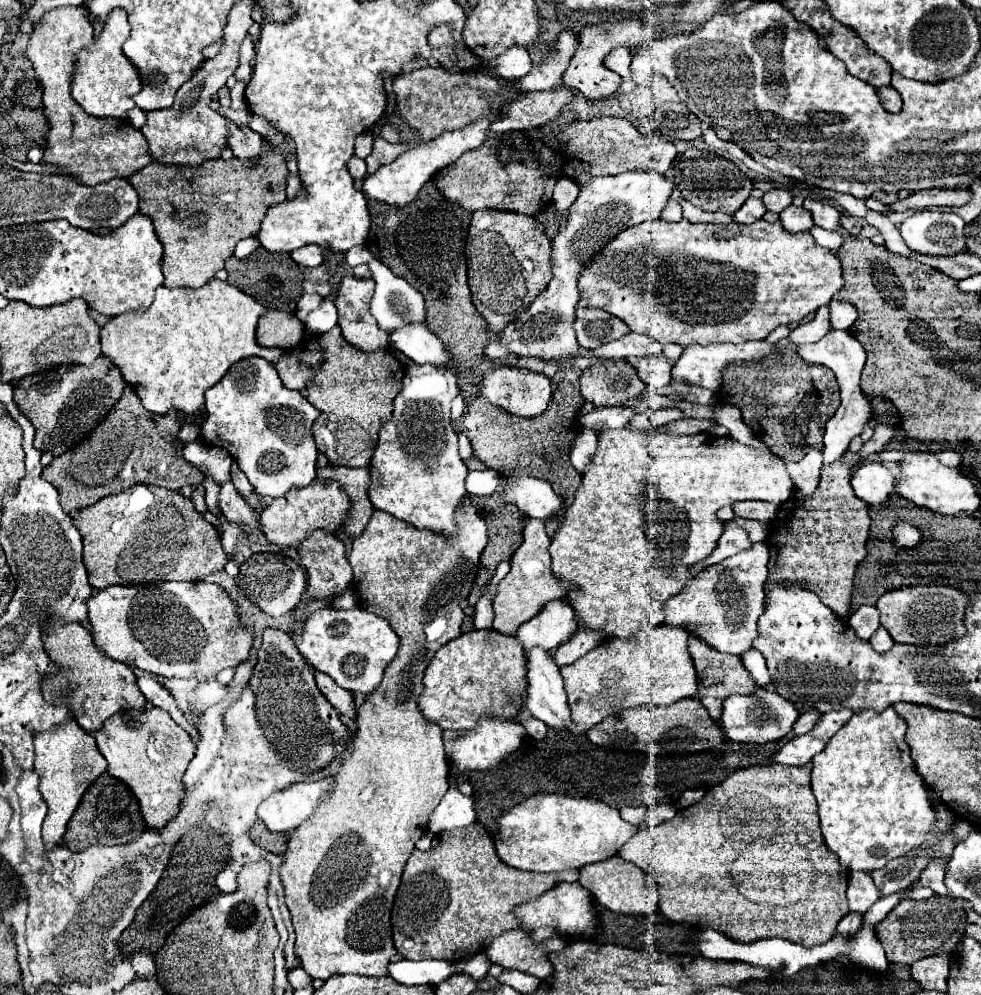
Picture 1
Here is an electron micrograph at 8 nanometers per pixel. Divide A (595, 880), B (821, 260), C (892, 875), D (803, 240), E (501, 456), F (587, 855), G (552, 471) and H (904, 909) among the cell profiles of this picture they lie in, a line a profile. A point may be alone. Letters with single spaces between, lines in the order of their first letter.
A
B D
C
E G
F
H

